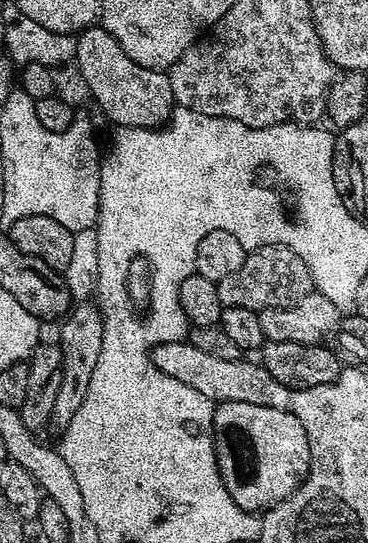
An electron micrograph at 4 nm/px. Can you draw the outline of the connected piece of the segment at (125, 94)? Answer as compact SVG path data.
M84 29L77 34L76 66L98 105L118 127L156 129L169 122L176 109L169 76L165 72L140 67L103 29Z

